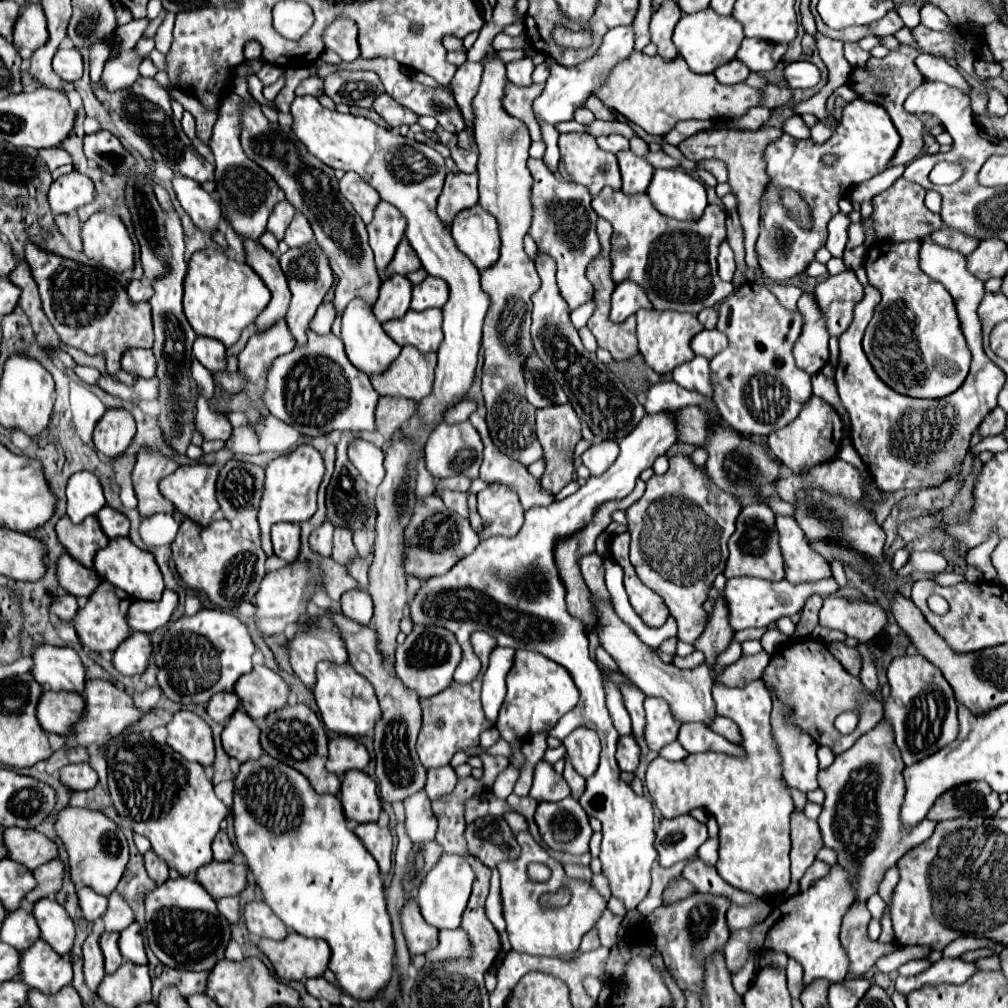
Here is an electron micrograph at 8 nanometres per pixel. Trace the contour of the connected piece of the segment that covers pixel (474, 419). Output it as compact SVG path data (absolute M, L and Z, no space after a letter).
M473 412L469 416L469 422L475 426L475 430L479 432L483 446L485 446L483 464L481 464L481 480L501 482L501 484L511 486L519 494L519 500L525 510L529 510L533 506L547 506L553 502L553 494L543 490L539 486L539 480L535 480L523 464L519 464L499 452L499 448L489 438L489 430L487 430L483 416Z

